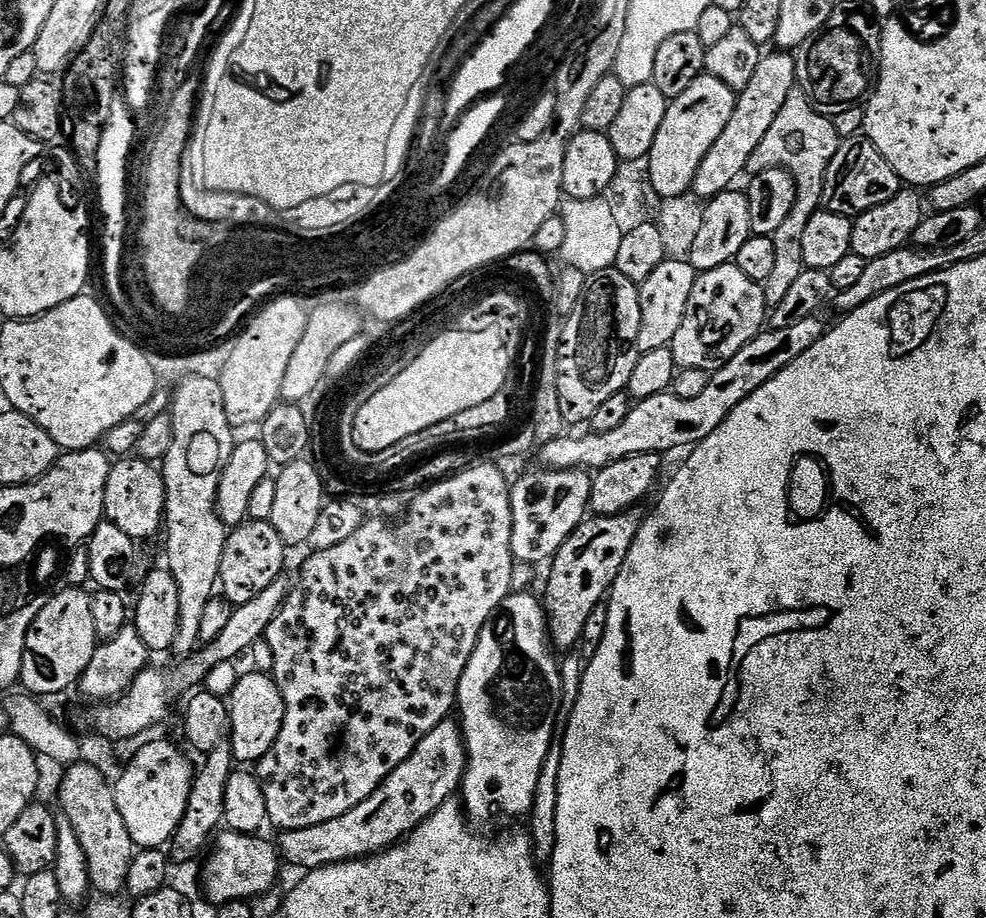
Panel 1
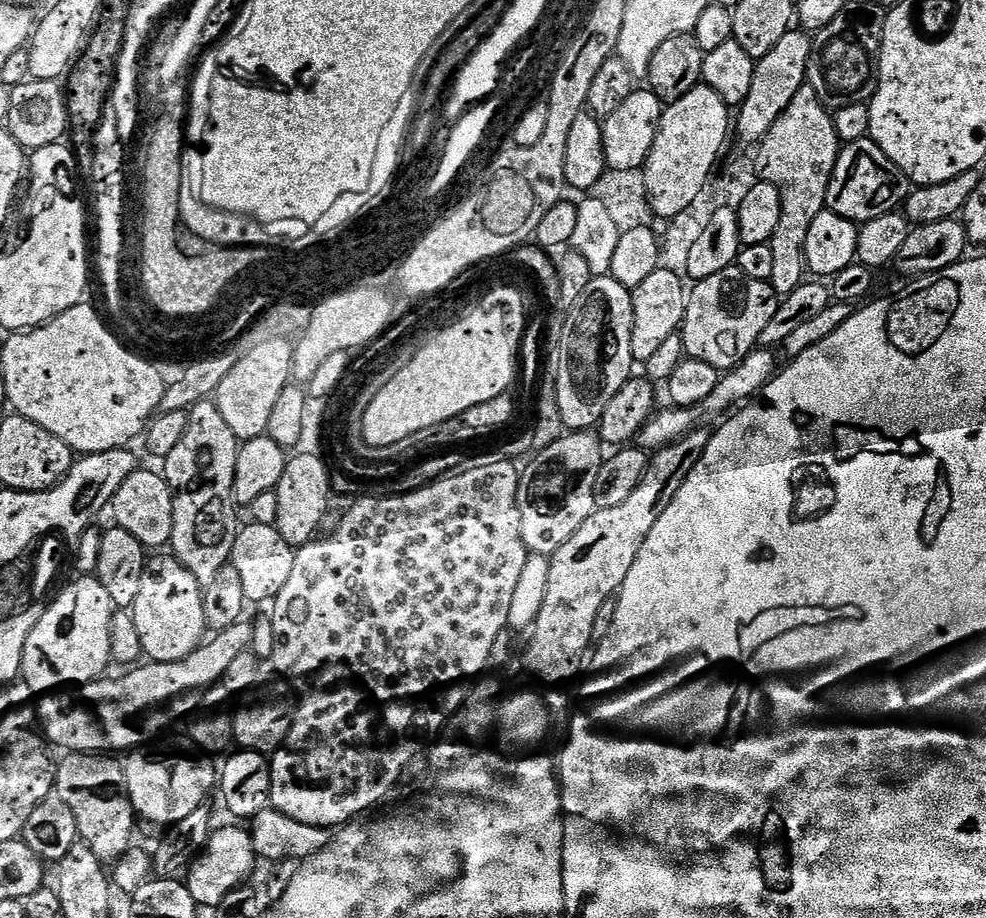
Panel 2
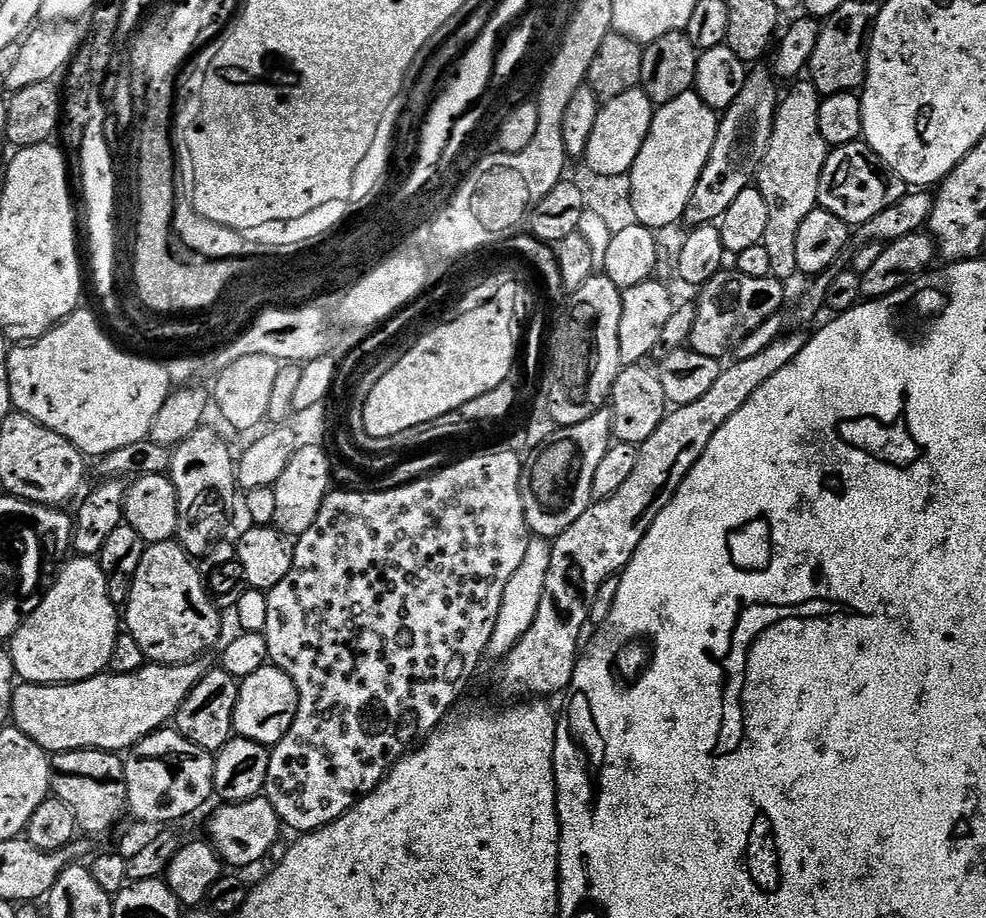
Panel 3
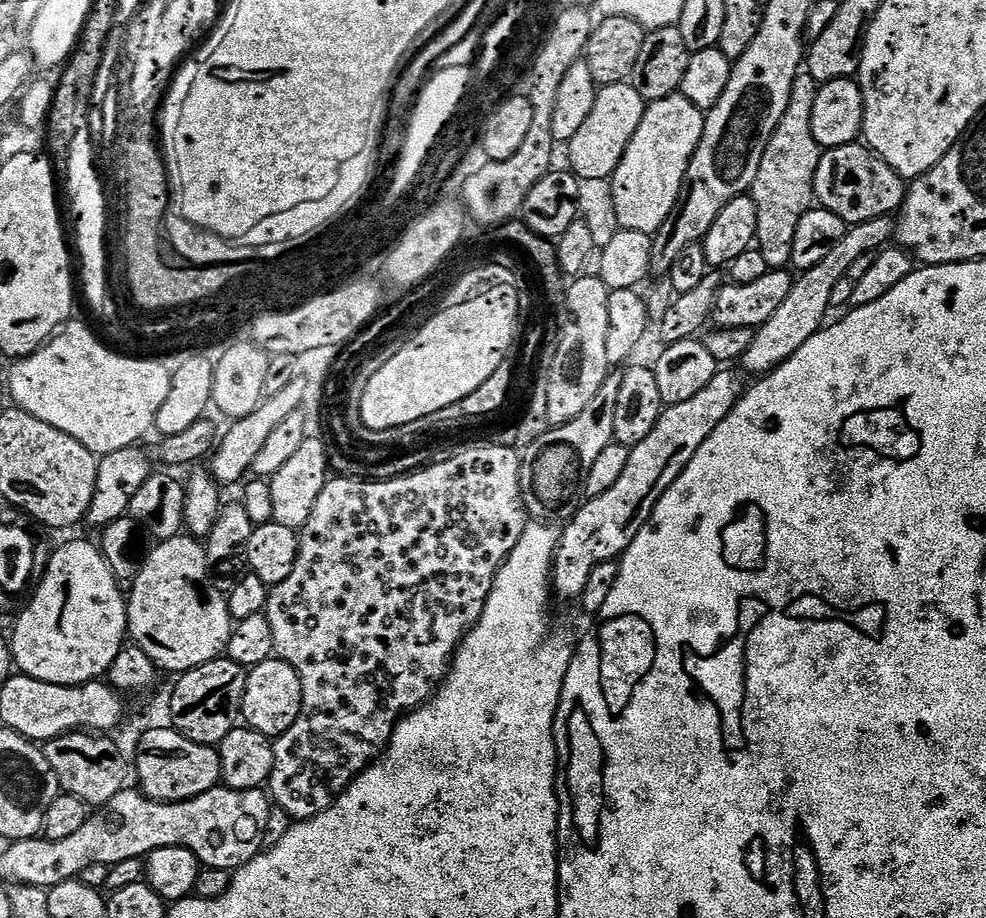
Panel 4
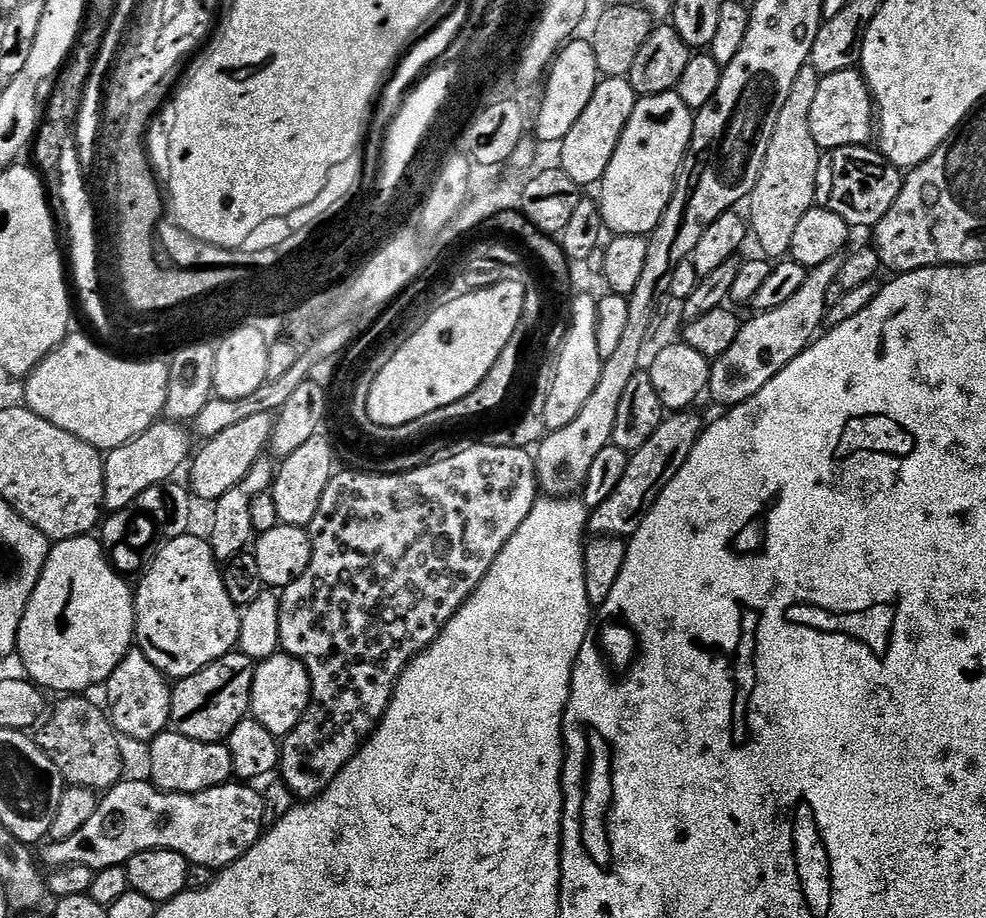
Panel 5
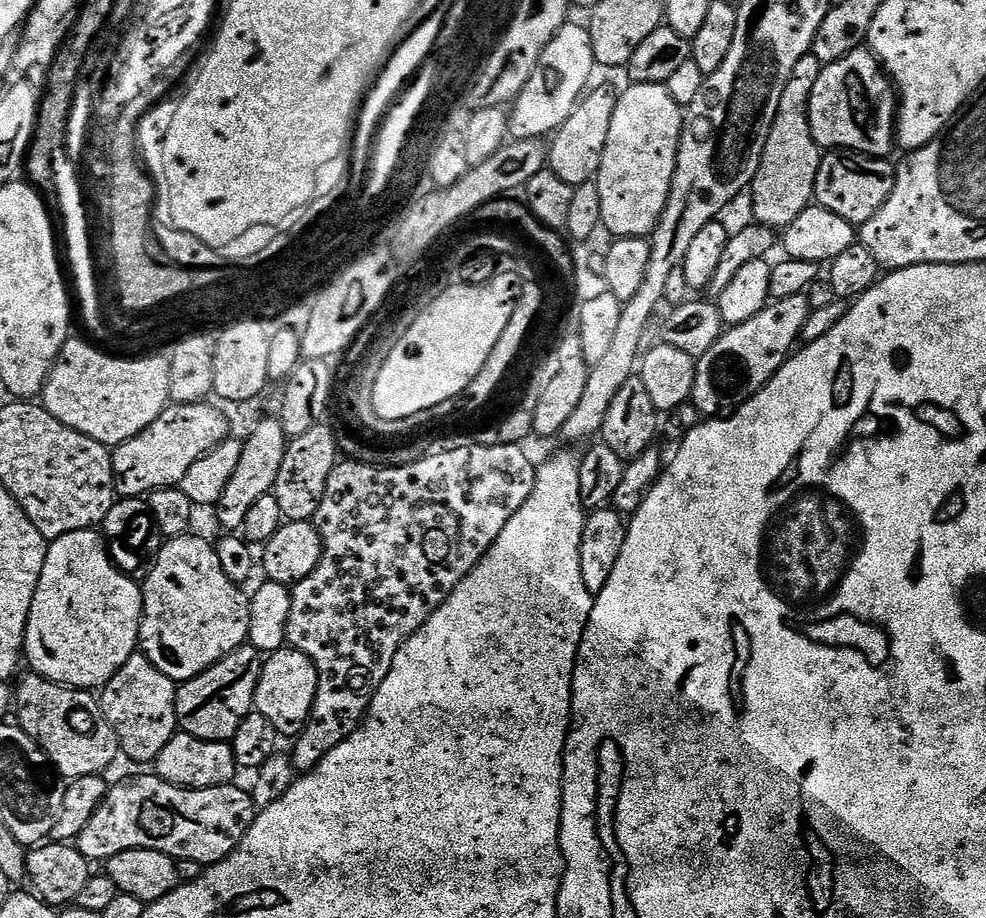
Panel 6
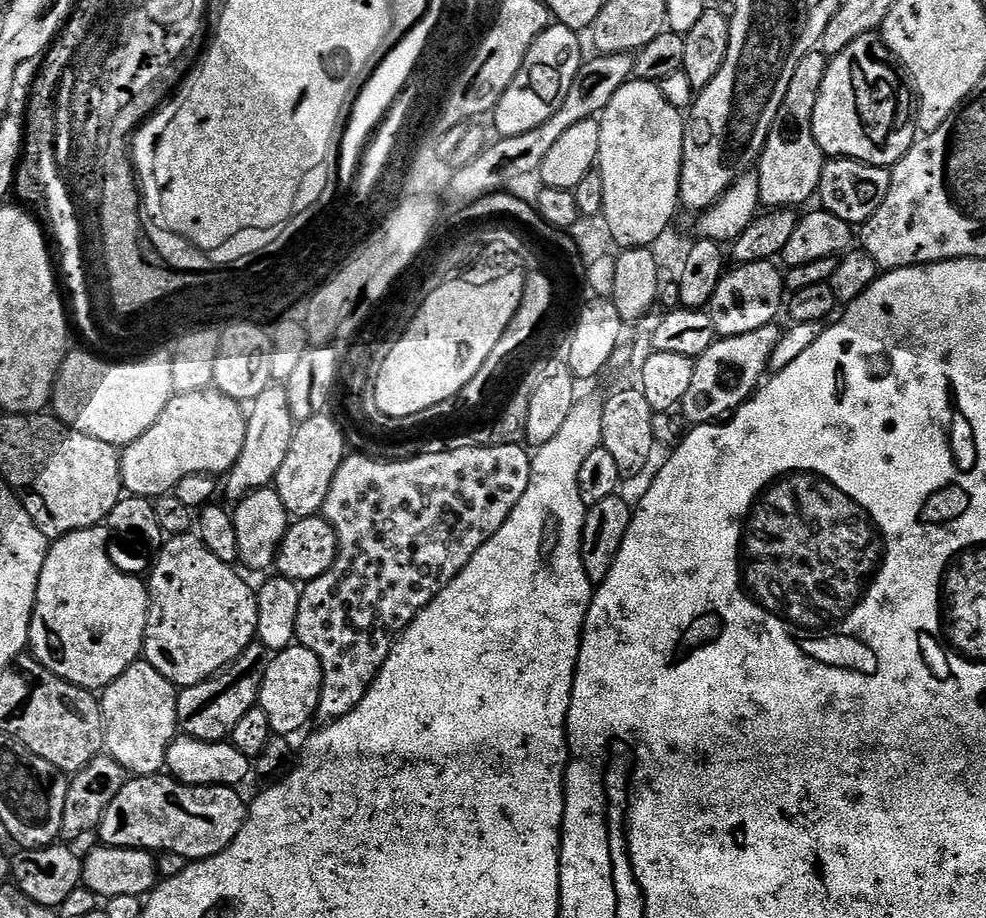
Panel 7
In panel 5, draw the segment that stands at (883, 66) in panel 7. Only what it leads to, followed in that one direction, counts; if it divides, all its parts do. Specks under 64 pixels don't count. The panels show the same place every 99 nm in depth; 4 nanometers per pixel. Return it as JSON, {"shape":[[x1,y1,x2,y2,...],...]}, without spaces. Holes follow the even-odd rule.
{"shape":[[856,68,842,70,838,74,821,76,818,95,810,110,810,134,821,150,867,145,874,136,874,101,868,83]]}

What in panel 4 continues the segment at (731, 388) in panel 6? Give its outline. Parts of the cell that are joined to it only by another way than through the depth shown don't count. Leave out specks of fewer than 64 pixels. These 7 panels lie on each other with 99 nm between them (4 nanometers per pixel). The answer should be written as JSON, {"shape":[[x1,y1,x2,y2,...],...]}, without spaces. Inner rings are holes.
{"shape":[[879,216,861,224,851,225,845,231,842,242,838,242,838,246,830,250,825,260,818,262,818,266,803,269,793,279,790,294,786,294,786,302,782,302,782,306,778,306,778,310,770,314,767,322,755,329,750,350,746,350,742,358,742,365,744,364,745,368,743,371,753,372,756,378,763,377,774,371,779,364,786,363,799,348,806,346,806,342,810,342,810,338,814,338,814,334,821,331,829,319,827,316,831,309,830,294,833,293,834,286,847,277,850,266,854,266,856,259,862,258,862,254,876,252,885,247,893,236,892,216]]}

